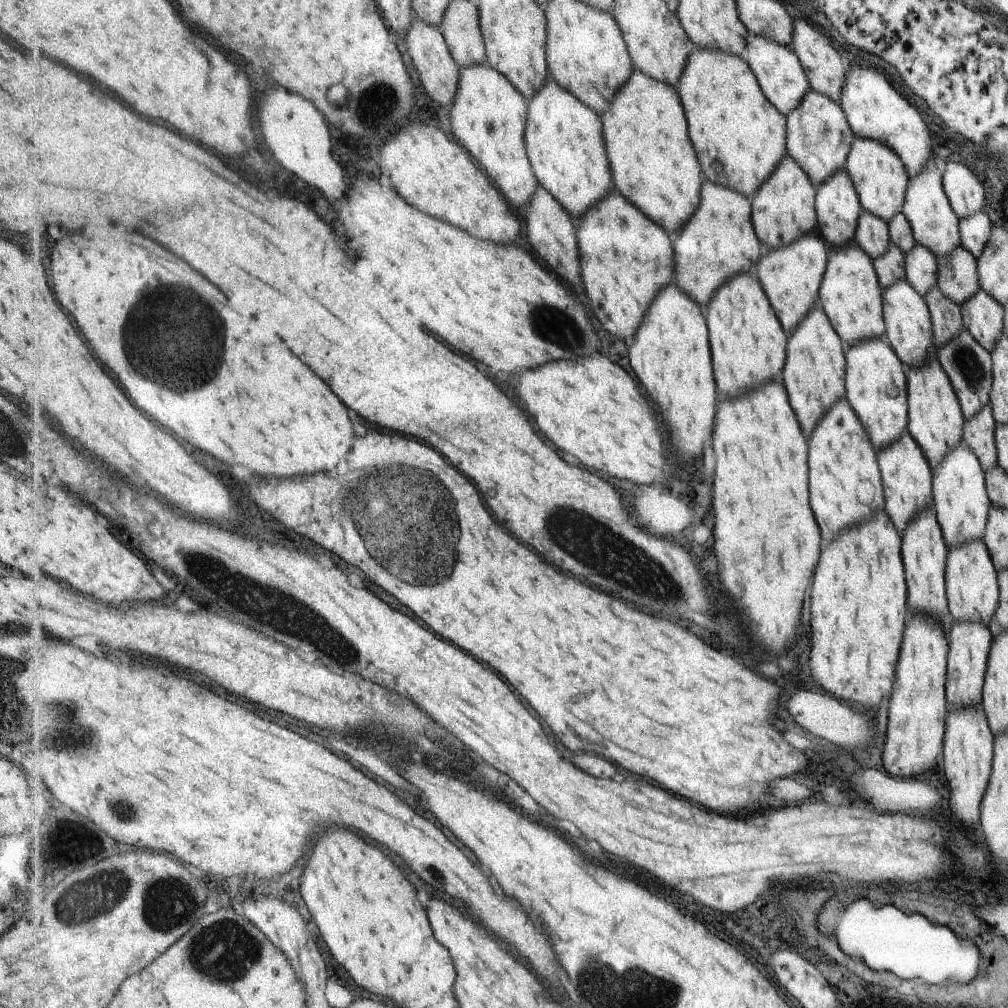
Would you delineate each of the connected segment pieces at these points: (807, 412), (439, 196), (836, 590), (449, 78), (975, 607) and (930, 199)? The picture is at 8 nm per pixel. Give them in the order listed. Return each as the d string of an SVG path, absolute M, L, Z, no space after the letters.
M819 308L809 312L807 318L799 324L799 328L789 333L789 338L787 362L783 368L781 382L787 389L803 434L811 438L811 434L827 416L827 412L831 412L831 408L835 408L835 404L847 396L847 345L835 330L827 313Z
M431 124L407 126L391 144L383 146L383 174L393 182L395 190L415 208L447 220L471 232L473 236L487 240L499 240L499 244L511 244L521 232L520 214L507 204L507 200L489 180L481 167L469 158L469 152L449 136Z
M883 511L873 520L855 526L843 536L837 536L829 546L823 545L813 596L813 656L811 666L815 680L835 694L839 700L848 702L853 708L877 710L877 706L887 702L894 690L894 680L898 664L898 654L902 646L905 626L905 581L903 580L902 542L891 519Z
M420 18L415 19L415 24L409 28L406 36L406 47L408 54L412 59L422 86L429 92L429 96L433 100L437 100L441 106L453 106L455 104L455 96L458 95L459 80L462 79L462 70L451 54L450 46L447 44L443 31L438 26L427 24Z
M973 540L969 544L961 544L959 548L950 548L950 554L947 555L947 608L950 609L951 618L955 622L981 622L989 626L991 616L997 608L999 600L999 590L997 586L996 569L993 561L990 559L990 553L987 552L986 545L982 540Z
M930 160L930 163L923 168L923 172L919 172L919 176L911 178L901 213L910 226L914 242L930 249L937 258L950 255L960 246L959 236L957 236L958 216L955 216L954 210L951 210L950 201L941 188L941 174L935 168L934 160Z

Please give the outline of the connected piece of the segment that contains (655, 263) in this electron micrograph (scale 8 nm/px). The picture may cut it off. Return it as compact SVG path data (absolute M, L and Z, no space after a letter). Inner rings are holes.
M611 192L578 220L581 276L597 318L607 331L630 343L659 294L675 282L672 234L627 197Z

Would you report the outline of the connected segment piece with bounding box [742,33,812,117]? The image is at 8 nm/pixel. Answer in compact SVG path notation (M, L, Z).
M749 33L747 35L747 50L742 57L758 76L759 84L767 98L777 106L783 116L788 117L795 108L799 108L799 104L806 99L807 92L811 92L812 88L806 69L803 68L798 53L790 46L779 44L779 41L766 36Z

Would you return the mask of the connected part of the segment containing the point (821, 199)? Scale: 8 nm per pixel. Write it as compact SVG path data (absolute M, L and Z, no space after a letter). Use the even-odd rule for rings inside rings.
M847 170L835 172L835 176L831 176L831 180L827 180L825 184L817 187L817 192L816 206L819 216L817 231L824 237L831 249L845 248L845 246L855 243L859 220L863 216L863 206L858 189Z

